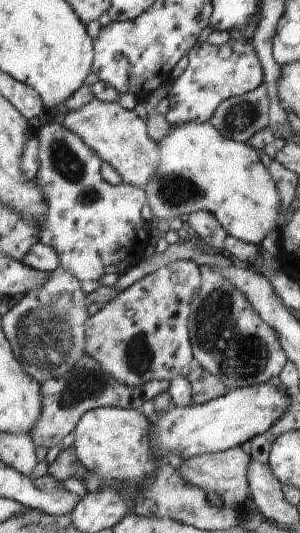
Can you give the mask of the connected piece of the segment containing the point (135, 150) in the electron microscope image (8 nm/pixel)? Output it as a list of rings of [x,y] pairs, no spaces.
[[[94,99],[76,111],[68,111],[60,125],[78,135],[102,161],[109,163],[118,172],[123,183],[143,189],[159,168],[159,145],[152,141],[146,122],[134,111],[124,109],[119,101]]]

